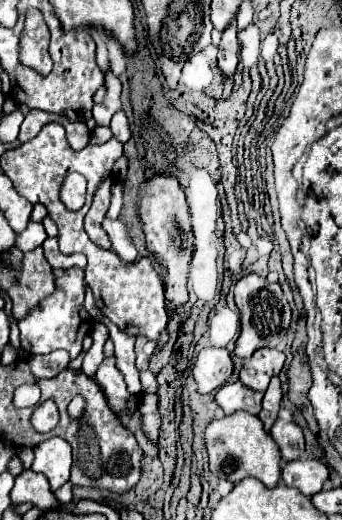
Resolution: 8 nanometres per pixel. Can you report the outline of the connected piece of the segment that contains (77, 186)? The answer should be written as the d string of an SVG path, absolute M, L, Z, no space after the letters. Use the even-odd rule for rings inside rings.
M72 173L64 179L62 185L62 201L68 209L80 209L84 205L84 193L86 193L86 179L80 173Z

